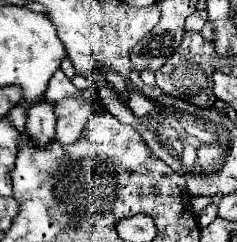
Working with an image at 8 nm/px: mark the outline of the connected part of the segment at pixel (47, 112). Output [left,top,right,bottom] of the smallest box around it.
[24,103,56,147]

